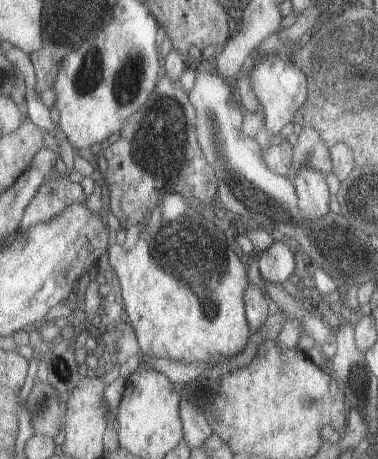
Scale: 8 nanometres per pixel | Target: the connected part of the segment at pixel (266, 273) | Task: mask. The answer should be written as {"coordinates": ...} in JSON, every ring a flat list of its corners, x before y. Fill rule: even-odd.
{"coordinates":[[274,241,264,255,258,261,258,271,260,271,260,279,264,279,266,283,274,283,274,285,282,285,286,279,292,277,292,273,296,271,296,261,294,261,294,253,290,251,290,247,286,243,278,243]]}

